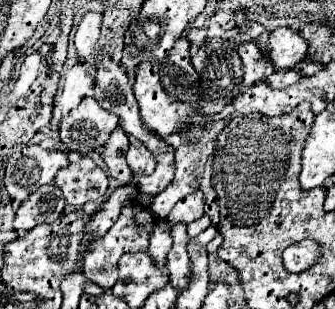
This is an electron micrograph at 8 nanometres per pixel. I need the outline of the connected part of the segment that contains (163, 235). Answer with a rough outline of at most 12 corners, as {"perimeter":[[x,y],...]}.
{"perimeter":[[157,221],[147,253],[159,269],[167,265],[173,245],[169,225]]}

